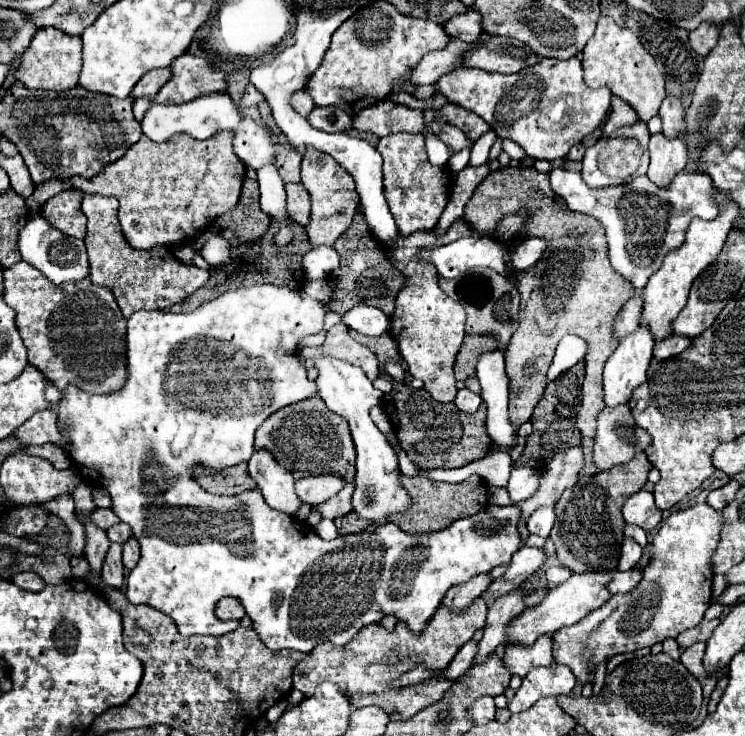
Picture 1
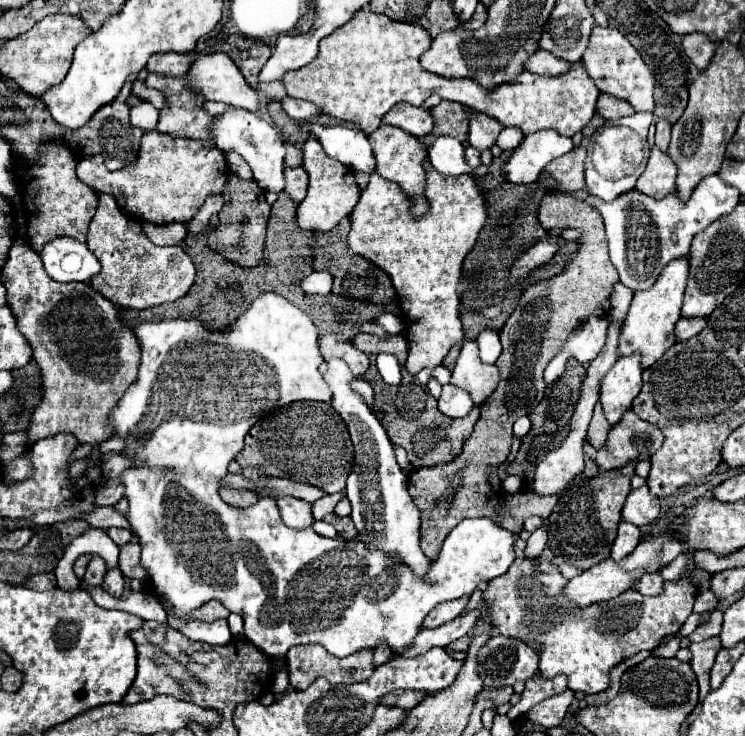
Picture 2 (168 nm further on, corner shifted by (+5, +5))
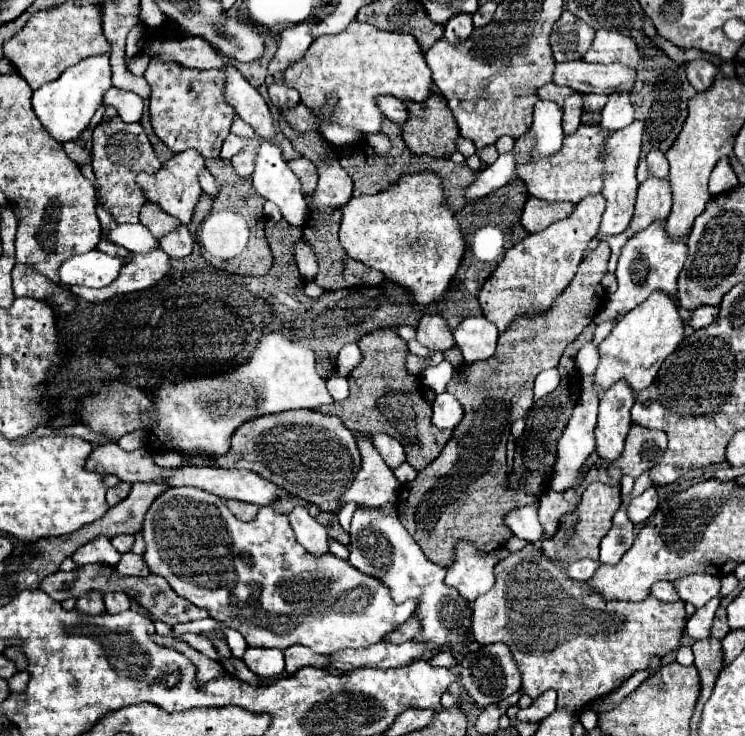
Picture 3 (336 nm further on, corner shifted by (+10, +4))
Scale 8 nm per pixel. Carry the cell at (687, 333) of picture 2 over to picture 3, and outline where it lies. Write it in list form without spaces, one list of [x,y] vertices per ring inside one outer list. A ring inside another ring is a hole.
[[[699,307],[699,309],[695,309],[693,311],[693,315],[691,315],[691,319],[689,319],[689,327],[691,329],[703,329],[703,327],[709,327],[709,323],[713,323],[713,319],[717,317],[717,313],[719,313],[719,309],[717,307]]]

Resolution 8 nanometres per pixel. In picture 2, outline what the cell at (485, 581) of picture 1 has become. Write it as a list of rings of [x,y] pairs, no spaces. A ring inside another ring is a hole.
[[[468,598],[438,604],[434,610],[430,610],[426,620],[422,622],[422,628],[438,628],[438,626],[454,620],[458,614],[462,614],[466,610],[466,604],[468,604]]]

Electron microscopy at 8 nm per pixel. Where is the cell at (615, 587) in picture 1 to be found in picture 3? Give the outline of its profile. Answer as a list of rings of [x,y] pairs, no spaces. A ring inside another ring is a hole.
[[[657,581],[653,587],[651,587],[651,595],[659,601],[665,601],[665,603],[673,603],[679,599],[679,595],[675,593],[671,581]]]

